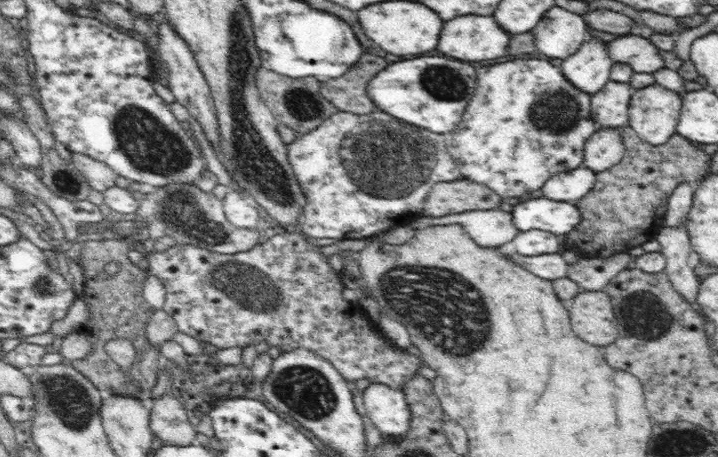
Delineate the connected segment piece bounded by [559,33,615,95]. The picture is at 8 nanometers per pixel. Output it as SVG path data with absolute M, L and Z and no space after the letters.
M597 33L559 66L572 85L591 95L611 80L611 68L615 63L606 49L606 42L600 38L605 40L607 37Z

